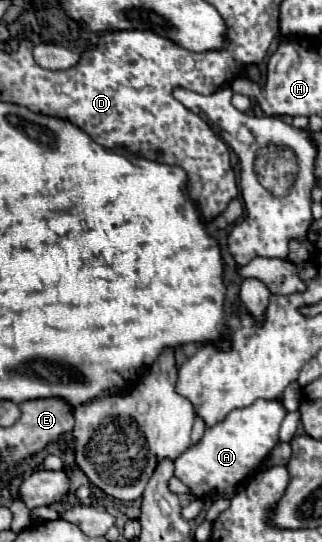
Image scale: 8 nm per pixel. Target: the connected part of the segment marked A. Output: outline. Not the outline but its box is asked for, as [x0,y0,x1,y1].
[174,399,286,497]

